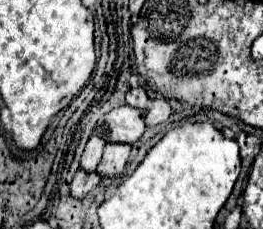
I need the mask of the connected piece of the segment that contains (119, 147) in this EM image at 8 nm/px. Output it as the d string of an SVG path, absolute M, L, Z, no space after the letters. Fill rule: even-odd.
M107 143L103 151L103 159L97 165L97 173L101 177L115 177L125 169L125 163L129 159L131 145L123 143Z

